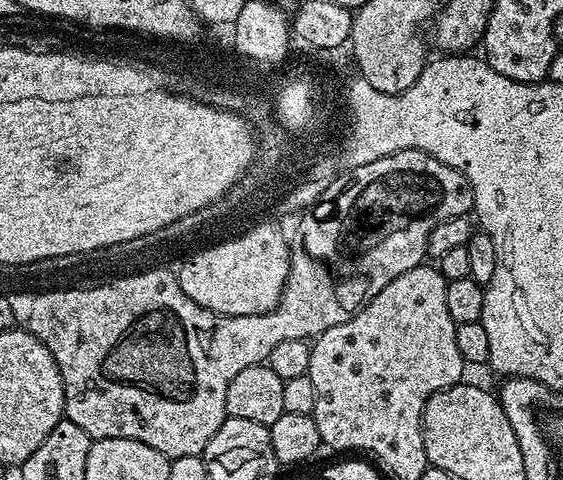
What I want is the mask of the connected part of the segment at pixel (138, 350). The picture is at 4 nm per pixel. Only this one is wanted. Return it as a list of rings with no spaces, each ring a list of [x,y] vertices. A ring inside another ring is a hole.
[[[403,149],[394,155],[374,159],[374,163],[357,165],[351,172],[352,182],[347,182],[343,186],[344,195],[339,198],[338,203],[328,209],[318,211],[316,216],[299,218],[300,238],[294,241],[290,249],[292,266],[288,272],[280,301],[268,314],[250,315],[241,320],[239,325],[244,333],[228,333],[229,322],[218,319],[218,314],[214,311],[196,305],[194,299],[190,299],[186,295],[186,291],[182,291],[179,276],[173,270],[171,273],[168,267],[145,269],[144,272],[134,273],[130,277],[118,277],[111,281],[98,283],[92,289],[50,289],[37,292],[33,296],[36,298],[28,305],[26,328],[48,348],[50,355],[54,355],[54,359],[58,363],[58,371],[62,375],[62,387],[64,388],[64,417],[78,423],[78,427],[82,427],[82,431],[86,431],[86,435],[90,435],[93,441],[134,439],[138,443],[146,443],[146,447],[154,447],[154,451],[158,451],[163,457],[169,459],[186,455],[201,456],[206,443],[210,443],[210,439],[214,439],[214,431],[218,431],[218,427],[222,427],[226,416],[226,387],[230,383],[230,379],[234,379],[234,375],[238,375],[238,371],[243,371],[246,367],[265,364],[270,351],[274,351],[274,347],[278,347],[278,343],[282,343],[282,339],[298,339],[299,341],[315,339],[320,336],[322,326],[324,329],[329,329],[338,327],[338,323],[346,323],[354,314],[362,311],[366,307],[366,303],[370,303],[370,299],[374,299],[374,295],[378,295],[378,291],[382,291],[382,287],[386,287],[386,283],[394,283],[394,279],[398,279],[398,275],[406,275],[406,271],[422,264],[428,257],[428,237],[438,223],[455,217],[466,217],[473,212],[472,188],[466,175],[462,175],[454,167],[446,167],[446,163],[434,159],[434,155],[426,155],[417,149]]]

